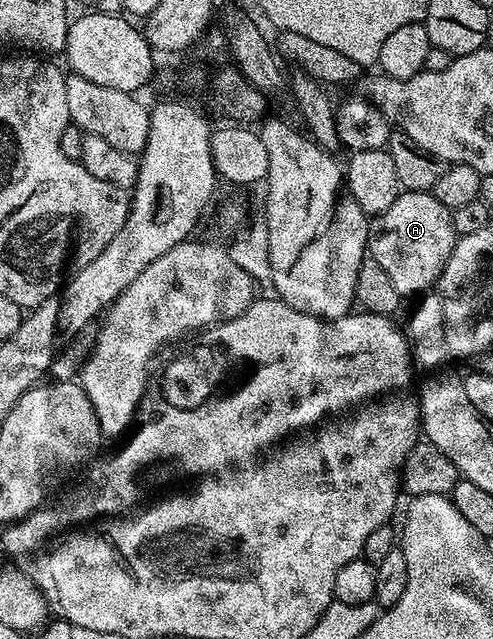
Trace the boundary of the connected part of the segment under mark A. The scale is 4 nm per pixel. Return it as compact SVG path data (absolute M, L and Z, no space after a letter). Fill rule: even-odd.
M402 190L383 213L369 219L368 258L379 261L391 285L403 297L420 296L436 288L459 236L455 233L453 213L428 191Z

